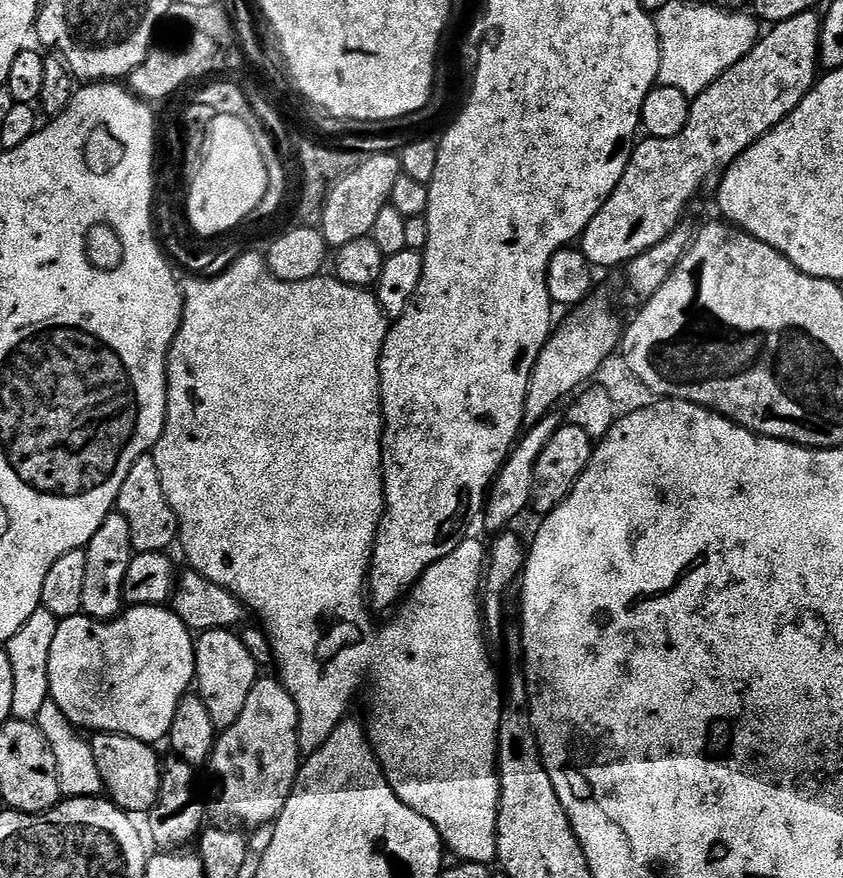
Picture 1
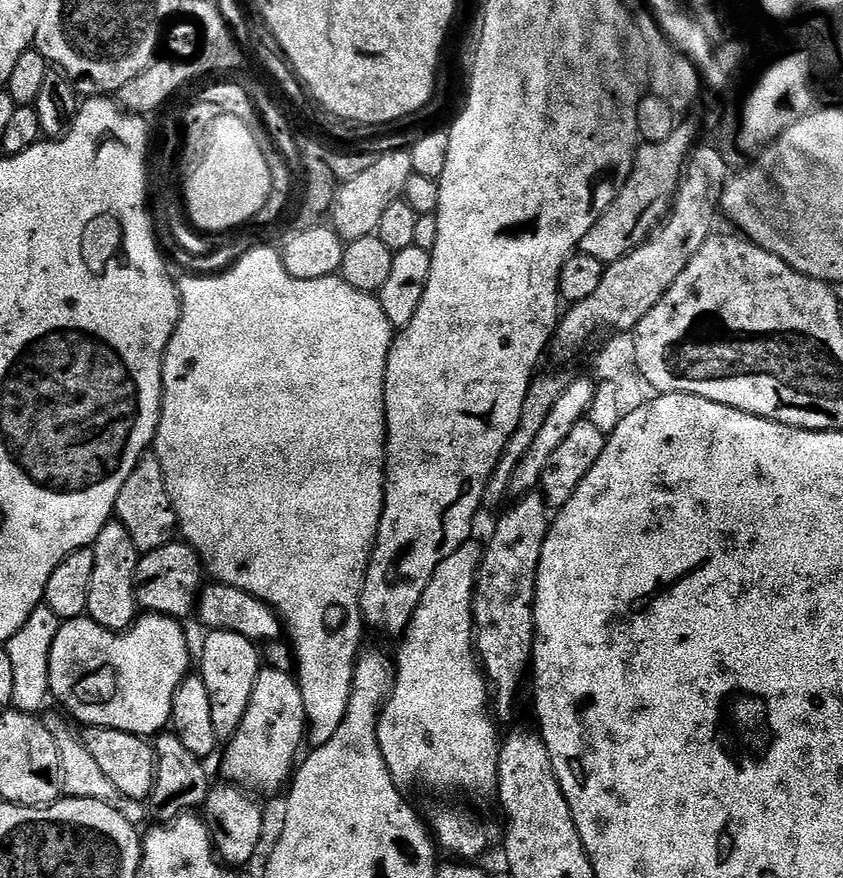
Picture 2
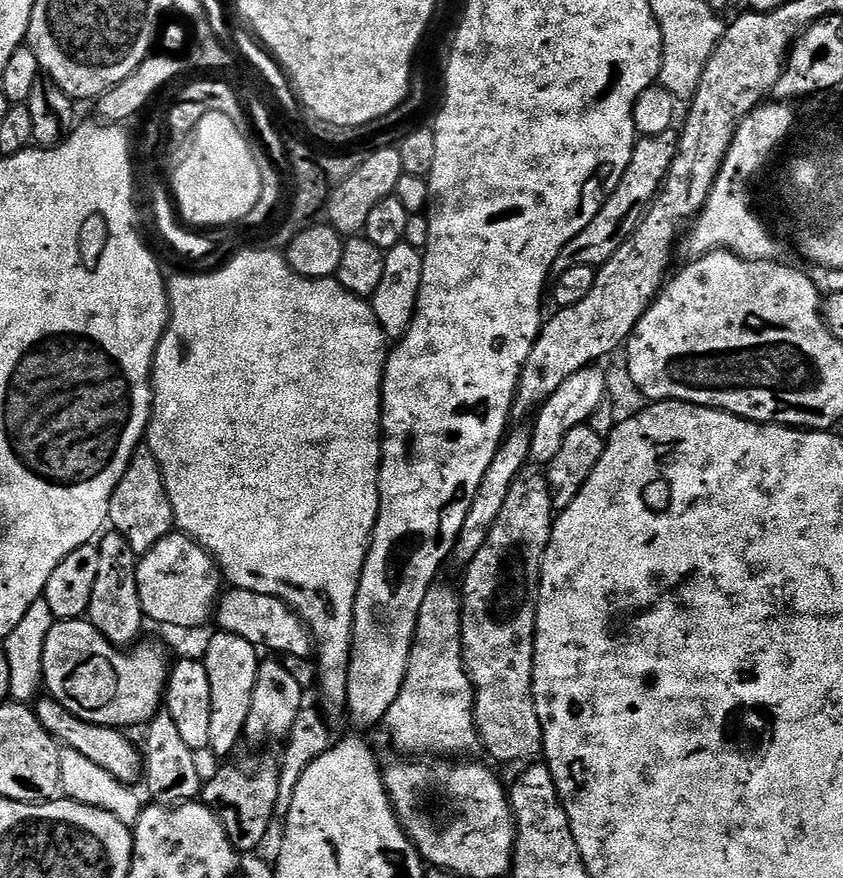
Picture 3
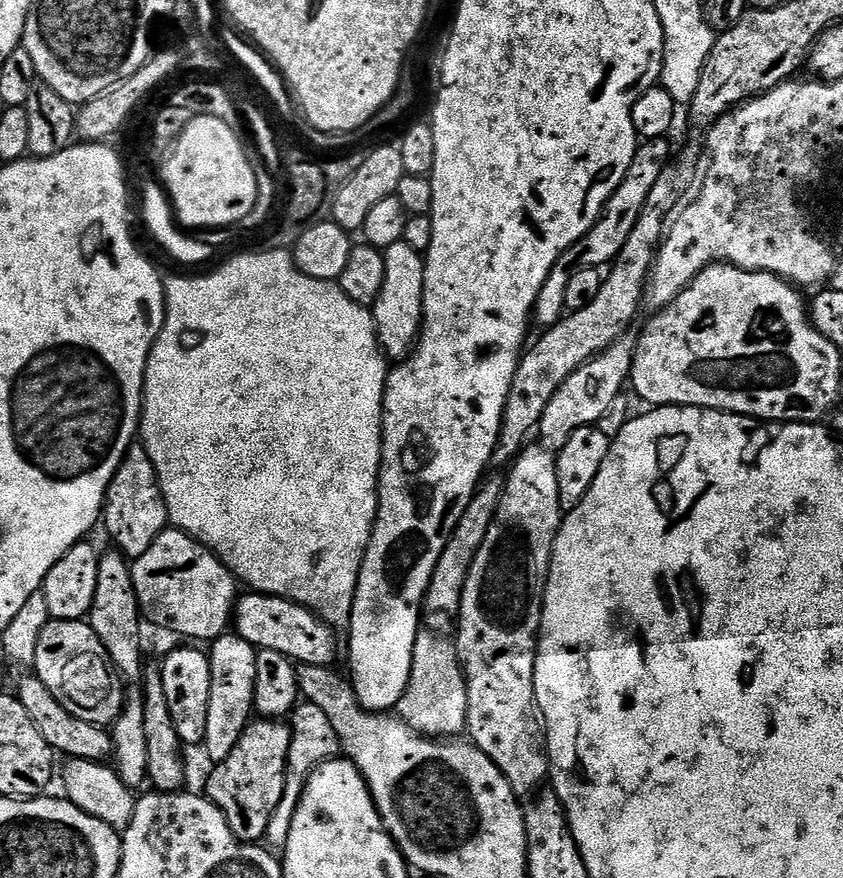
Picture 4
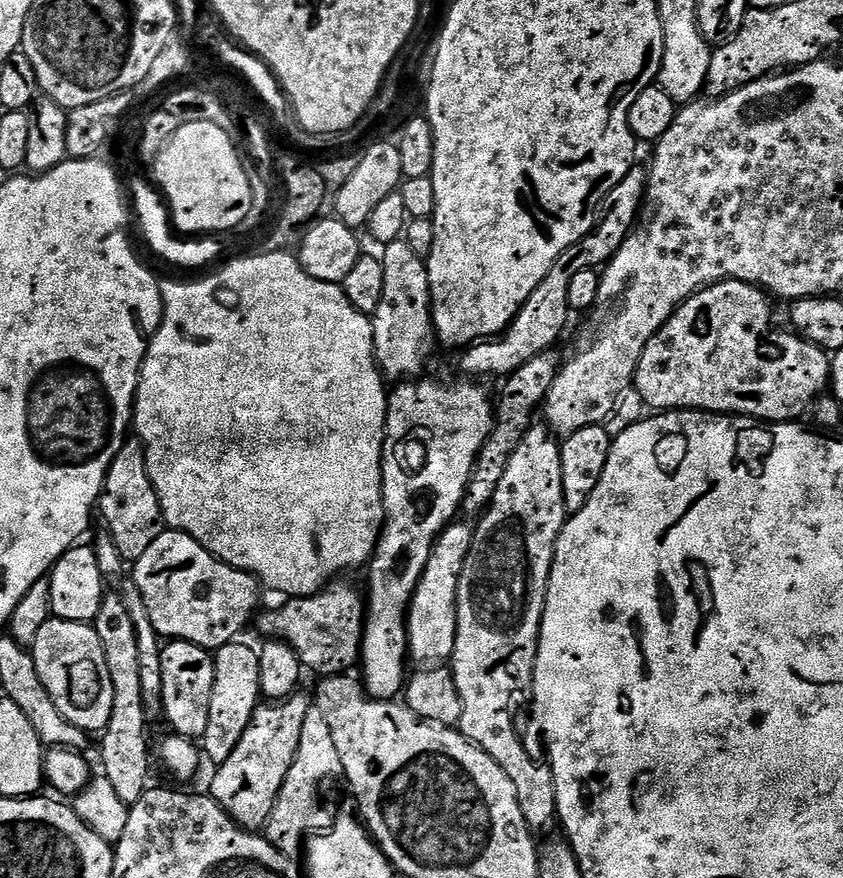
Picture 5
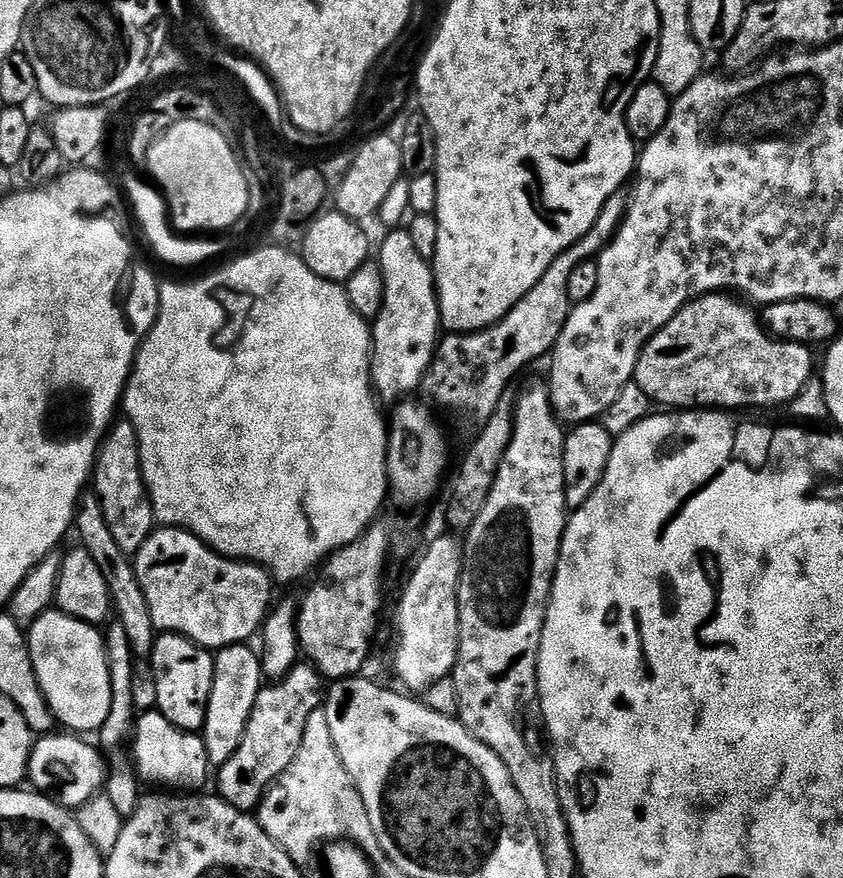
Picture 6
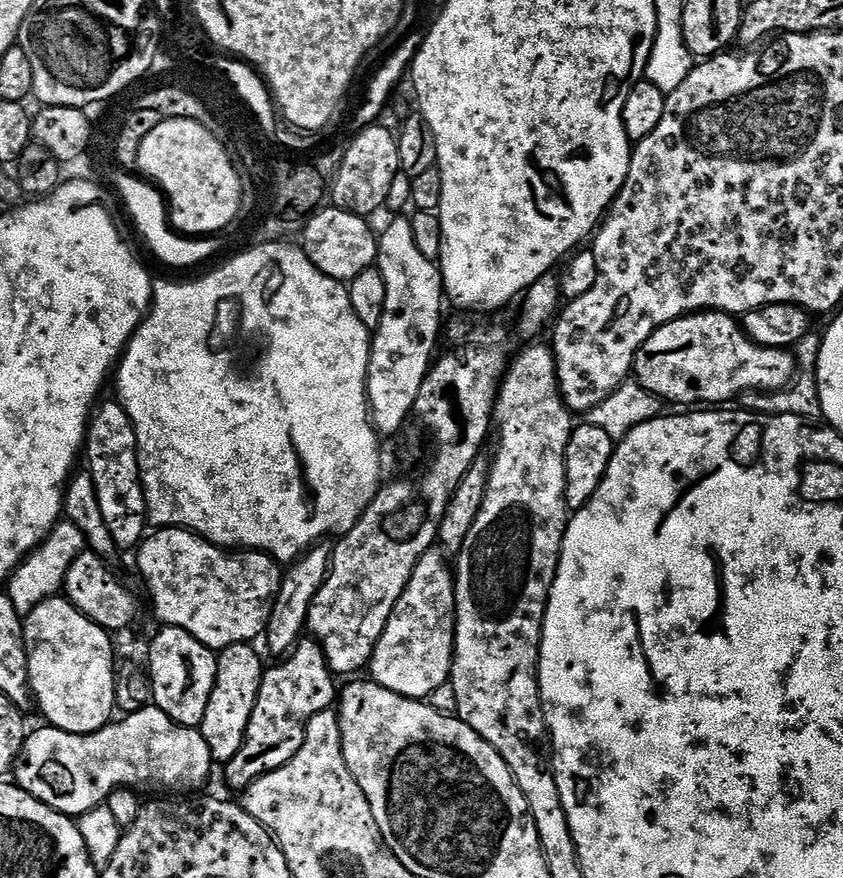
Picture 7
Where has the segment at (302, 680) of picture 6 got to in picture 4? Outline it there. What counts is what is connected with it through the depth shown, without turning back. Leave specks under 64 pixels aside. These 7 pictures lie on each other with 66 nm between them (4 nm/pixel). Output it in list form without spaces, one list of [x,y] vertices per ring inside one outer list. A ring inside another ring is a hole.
[[[276,718],[253,719],[238,738],[238,746],[208,776],[208,799],[222,810],[230,830],[243,844],[254,844],[266,837],[266,826],[270,826],[270,818],[274,818],[274,810],[282,802],[291,741],[292,730],[287,723]]]

